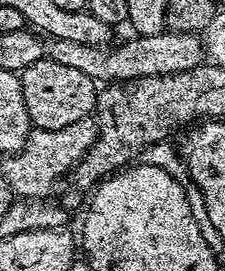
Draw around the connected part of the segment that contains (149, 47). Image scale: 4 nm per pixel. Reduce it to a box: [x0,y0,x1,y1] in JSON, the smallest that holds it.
[47,32,206,82]

